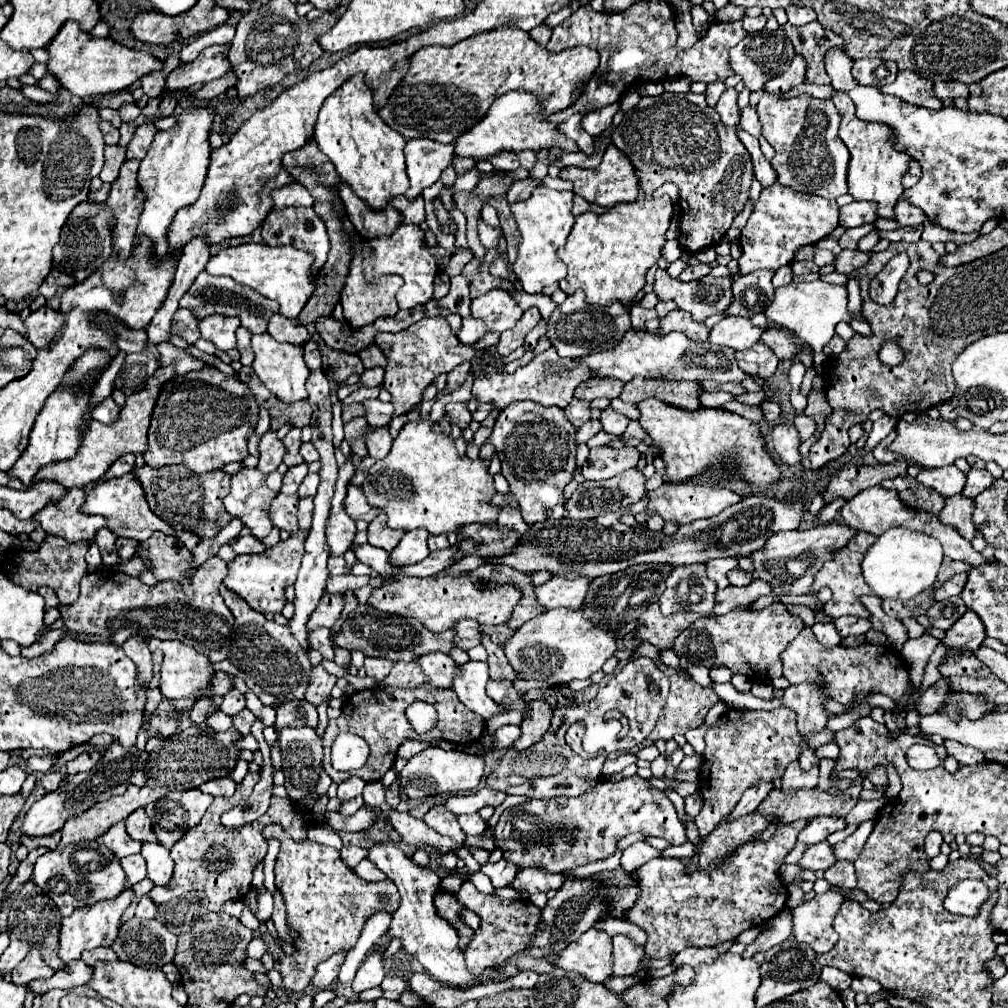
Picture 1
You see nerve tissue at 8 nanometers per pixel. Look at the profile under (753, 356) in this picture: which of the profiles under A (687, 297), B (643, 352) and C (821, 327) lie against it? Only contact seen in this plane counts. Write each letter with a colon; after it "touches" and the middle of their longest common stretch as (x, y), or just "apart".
A: apart
B: touches (740, 367)
C: apart

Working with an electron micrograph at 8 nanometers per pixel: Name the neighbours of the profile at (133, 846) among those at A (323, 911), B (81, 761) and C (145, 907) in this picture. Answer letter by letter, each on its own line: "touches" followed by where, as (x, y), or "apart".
A: apart
B: apart
C: apart

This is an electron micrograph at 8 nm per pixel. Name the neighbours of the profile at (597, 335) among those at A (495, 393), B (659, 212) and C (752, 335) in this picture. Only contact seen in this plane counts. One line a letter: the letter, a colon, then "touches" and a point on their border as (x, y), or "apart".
A: touches (564, 357)
B: touches (593, 304)
C: apart

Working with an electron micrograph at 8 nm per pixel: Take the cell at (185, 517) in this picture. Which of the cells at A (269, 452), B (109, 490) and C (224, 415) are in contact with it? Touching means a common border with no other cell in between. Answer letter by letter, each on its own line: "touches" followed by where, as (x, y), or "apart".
A: apart
B: touches (150, 506)
C: touches (182, 465)

